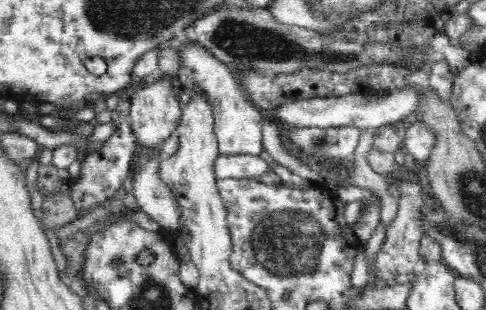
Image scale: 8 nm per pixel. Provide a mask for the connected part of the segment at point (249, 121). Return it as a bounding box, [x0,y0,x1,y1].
[175,40,263,156]

